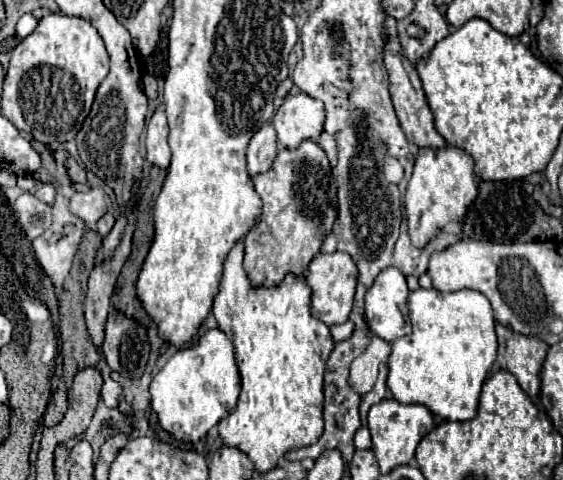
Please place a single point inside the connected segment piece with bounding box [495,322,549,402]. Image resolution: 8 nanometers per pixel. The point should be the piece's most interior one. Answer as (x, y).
(525, 354)

